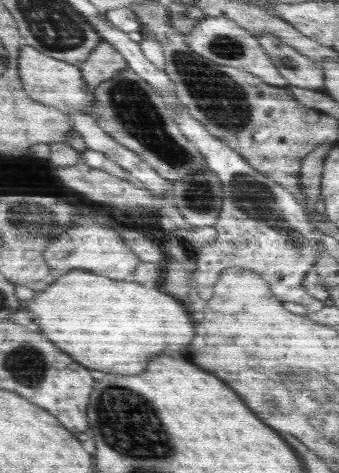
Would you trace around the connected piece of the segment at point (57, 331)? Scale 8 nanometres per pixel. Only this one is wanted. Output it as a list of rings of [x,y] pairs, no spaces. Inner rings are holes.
[[[74,270],[36,292],[30,301],[20,301],[20,305],[32,311],[40,331],[64,353],[76,359],[84,367],[92,367],[104,373],[122,373],[122,375],[138,375],[146,369],[146,363],[156,353],[164,353],[168,347],[176,351],[184,351],[186,345],[192,343],[196,335],[194,325],[184,309],[184,305],[170,295],[164,295],[154,289],[146,289],[134,281],[118,281],[108,279],[99,274],[84,270]]]

